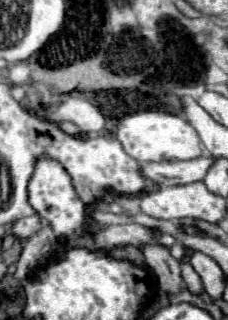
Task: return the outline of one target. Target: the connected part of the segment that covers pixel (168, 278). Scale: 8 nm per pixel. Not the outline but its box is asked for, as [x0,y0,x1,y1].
[142,243,184,293]

